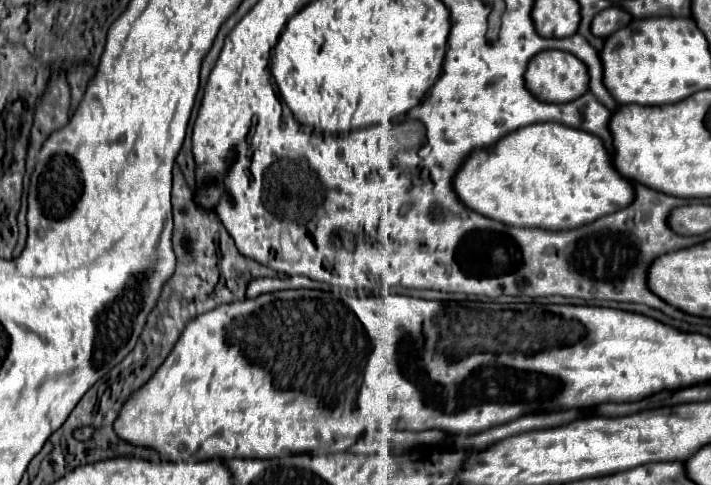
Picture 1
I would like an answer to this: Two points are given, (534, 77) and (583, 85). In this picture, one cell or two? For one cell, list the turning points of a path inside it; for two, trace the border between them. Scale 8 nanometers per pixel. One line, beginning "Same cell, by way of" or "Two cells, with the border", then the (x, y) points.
Same cell, by way of (548, 79), (573, 94), (579, 89)

